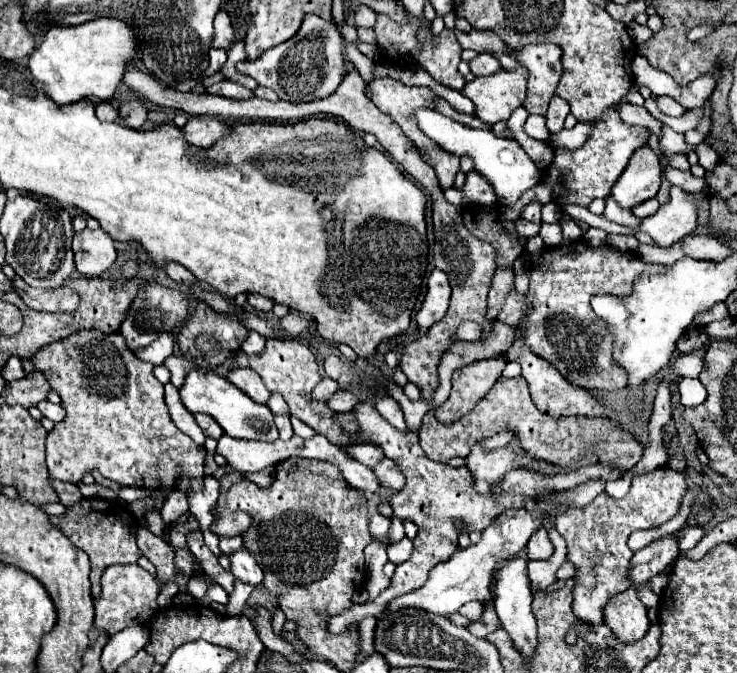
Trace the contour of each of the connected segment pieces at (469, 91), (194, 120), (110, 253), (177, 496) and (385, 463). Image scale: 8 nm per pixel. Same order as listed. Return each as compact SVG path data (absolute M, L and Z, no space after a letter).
M521 64L515 70L499 70L493 76L481 76L481 78L473 78L471 82L465 84L465 88L461 90L463 96L467 96L477 108L475 108L475 116L481 118L487 124L495 124L501 120L507 120L511 116L511 112L519 106L523 106L525 96L527 96L527 68L523 68Z
M189 116L187 124L181 128L185 140L201 148L213 146L213 142L225 136L229 130L231 128L225 122L217 120L215 116Z
M85 228L83 232L77 232L73 236L73 254L77 272L81 272L85 278L101 276L117 256L111 236L101 228Z
M176 489L167 496L161 516L166 524L171 524L176 522L187 510L189 510L189 505L185 492Z
M389 458L381 460L381 464L377 464L375 474L379 476L377 480L381 480L381 486L393 488L393 490L401 490L401 488L405 486L405 476L403 476L403 472L401 472L399 466L397 466L393 460L389 460Z

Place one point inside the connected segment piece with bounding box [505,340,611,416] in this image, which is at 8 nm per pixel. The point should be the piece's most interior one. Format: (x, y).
(552, 394)

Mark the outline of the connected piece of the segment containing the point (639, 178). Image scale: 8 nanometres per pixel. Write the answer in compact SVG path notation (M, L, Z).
M641 146L633 152L629 166L615 182L611 194L623 208L633 208L649 198L655 198L661 186L661 164L659 156L649 148Z

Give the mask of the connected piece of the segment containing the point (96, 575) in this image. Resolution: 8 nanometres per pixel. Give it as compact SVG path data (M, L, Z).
M83 498L75 506L69 506L65 514L61 516L51 516L51 524L57 526L77 548L87 552L91 560L91 592L93 598L99 598L101 588L99 580L101 574L107 566L111 564L135 564L141 558L141 550L137 548L135 542L135 532L137 524L133 522L133 514L121 504L121 502L111 502L105 498Z

